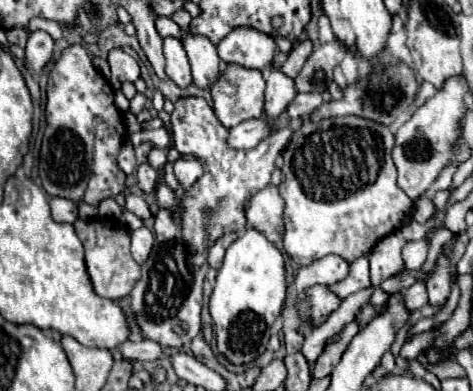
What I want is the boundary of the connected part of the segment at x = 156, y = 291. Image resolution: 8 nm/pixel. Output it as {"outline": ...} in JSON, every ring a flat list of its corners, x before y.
{"outline":[[187,97,187,99,179,99,179,101,175,103,175,111,171,113,171,125,173,125,173,141,175,141,175,149,177,149,181,155,197,157,197,159,203,163,205,173,203,173,203,177,197,179,195,185,189,187,187,193,181,197,181,203,183,203,183,219,181,219,181,221,173,221,173,217,169,217,167,211,159,211,159,213,155,215,155,233,157,233,157,237,155,237,155,247,153,247,149,259,141,265,141,279,137,281,137,285,135,285,133,291,131,291,129,309,133,311,133,315,135,315,135,319,137,319,137,325,141,327,141,333,143,333,145,339,151,339,151,341,159,343,163,349,181,349,185,343,191,343,191,339,193,339,195,335,199,335,199,331,201,331,201,297,203,297,203,279,205,279,207,269,209,269,209,265,207,265,207,249,209,249,209,247,211,247,211,245,213,245,221,235,225,235,225,233,231,233,231,231,235,231,235,233,243,233,243,231,245,231,245,207,249,205,249,199,251,199,257,191,263,191,263,189,269,185,271,173,273,173,273,169,275,169,275,159,277,159,277,155,283,151,283,147,289,143,291,129,281,129,281,131,277,131,277,133,271,133,271,135,269,135,267,139,263,139,263,141,261,141,253,151,245,151,245,153,243,153,243,151,231,149,231,147,225,143,227,129,219,123,219,119,215,117,213,109,207,105,207,101,205,101,203,97]]}

